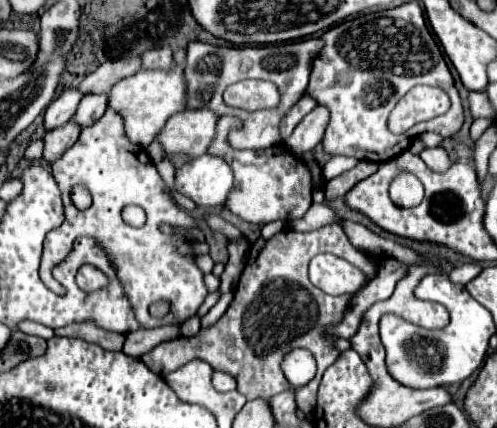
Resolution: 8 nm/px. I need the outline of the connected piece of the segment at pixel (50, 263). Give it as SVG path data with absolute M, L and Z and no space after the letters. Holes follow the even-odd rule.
M108 109L100 121L82 129L78 141L64 153L62 159L54 161L52 175L62 193L66 219L44 239L40 279L48 285L48 289L58 295L66 293L66 289L54 281L52 267L66 257L76 237L92 237L96 239L98 247L110 257L110 265L114 265L116 277L122 283L136 321L144 329L154 329L170 323L182 325L188 317L196 315L208 291L202 271L198 265L194 265L192 241L182 235L164 235L158 229L160 223L172 223L174 227L190 229L196 227L196 221L184 209L178 209L164 193L164 181L150 161L146 149L126 141L126 135L122 133L122 117L118 117L118 113L110 113ZM78 183L86 185L94 199L92 205L84 211L76 209L70 201L70 189ZM124 205L138 205L146 211L148 219L144 227L134 229L122 221L120 211ZM160 299L170 301L172 311L162 319L156 319L148 313L148 307Z

